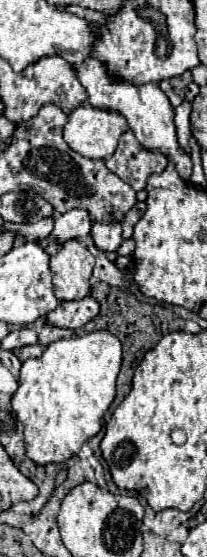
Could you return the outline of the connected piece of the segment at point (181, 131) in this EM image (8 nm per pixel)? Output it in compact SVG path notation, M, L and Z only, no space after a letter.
M183 102L181 106L175 108L175 128L177 128L177 140L179 140L179 148L185 152L185 154L191 154L191 148L189 148L189 132L191 132L191 126L189 126L189 112L191 112L191 104L189 102Z

